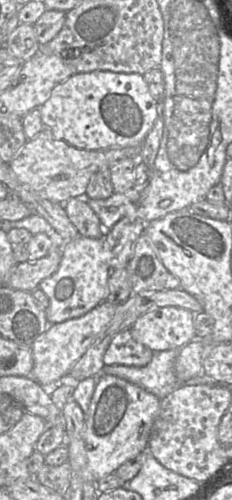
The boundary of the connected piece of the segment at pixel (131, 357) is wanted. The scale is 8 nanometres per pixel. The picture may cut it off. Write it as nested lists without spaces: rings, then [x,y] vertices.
[[[126,329],[114,336],[103,356],[103,363],[142,367],[149,364],[153,354],[151,349],[133,338],[130,329]]]

